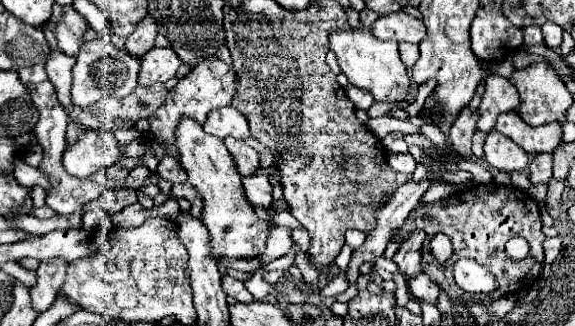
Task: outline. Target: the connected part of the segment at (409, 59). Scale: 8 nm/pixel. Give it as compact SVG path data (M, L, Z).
M400 43L400 59L406 65L406 69L410 69L416 61L418 61L418 45L414 43Z

